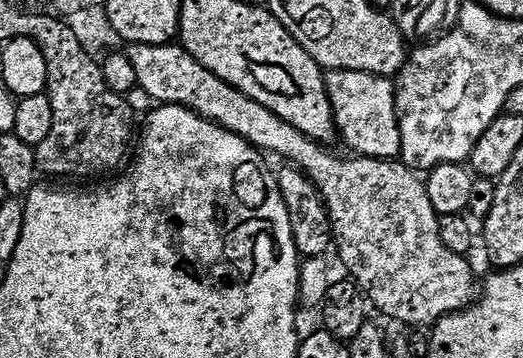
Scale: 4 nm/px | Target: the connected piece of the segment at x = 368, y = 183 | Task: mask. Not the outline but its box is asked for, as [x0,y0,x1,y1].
[129,43,476,326]

